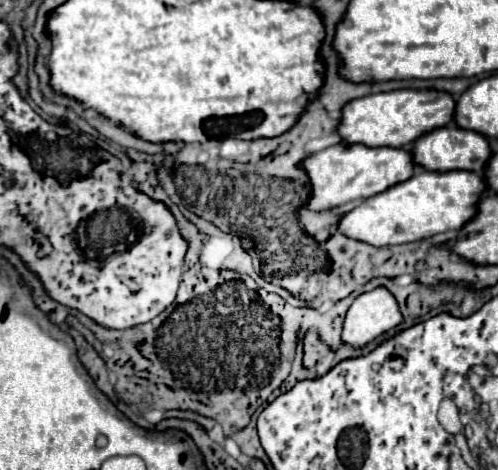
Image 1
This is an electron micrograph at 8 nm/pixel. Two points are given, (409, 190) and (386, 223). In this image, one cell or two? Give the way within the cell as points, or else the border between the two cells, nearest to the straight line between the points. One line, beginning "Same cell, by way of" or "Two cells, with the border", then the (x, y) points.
Same cell, by way of (391, 207)

